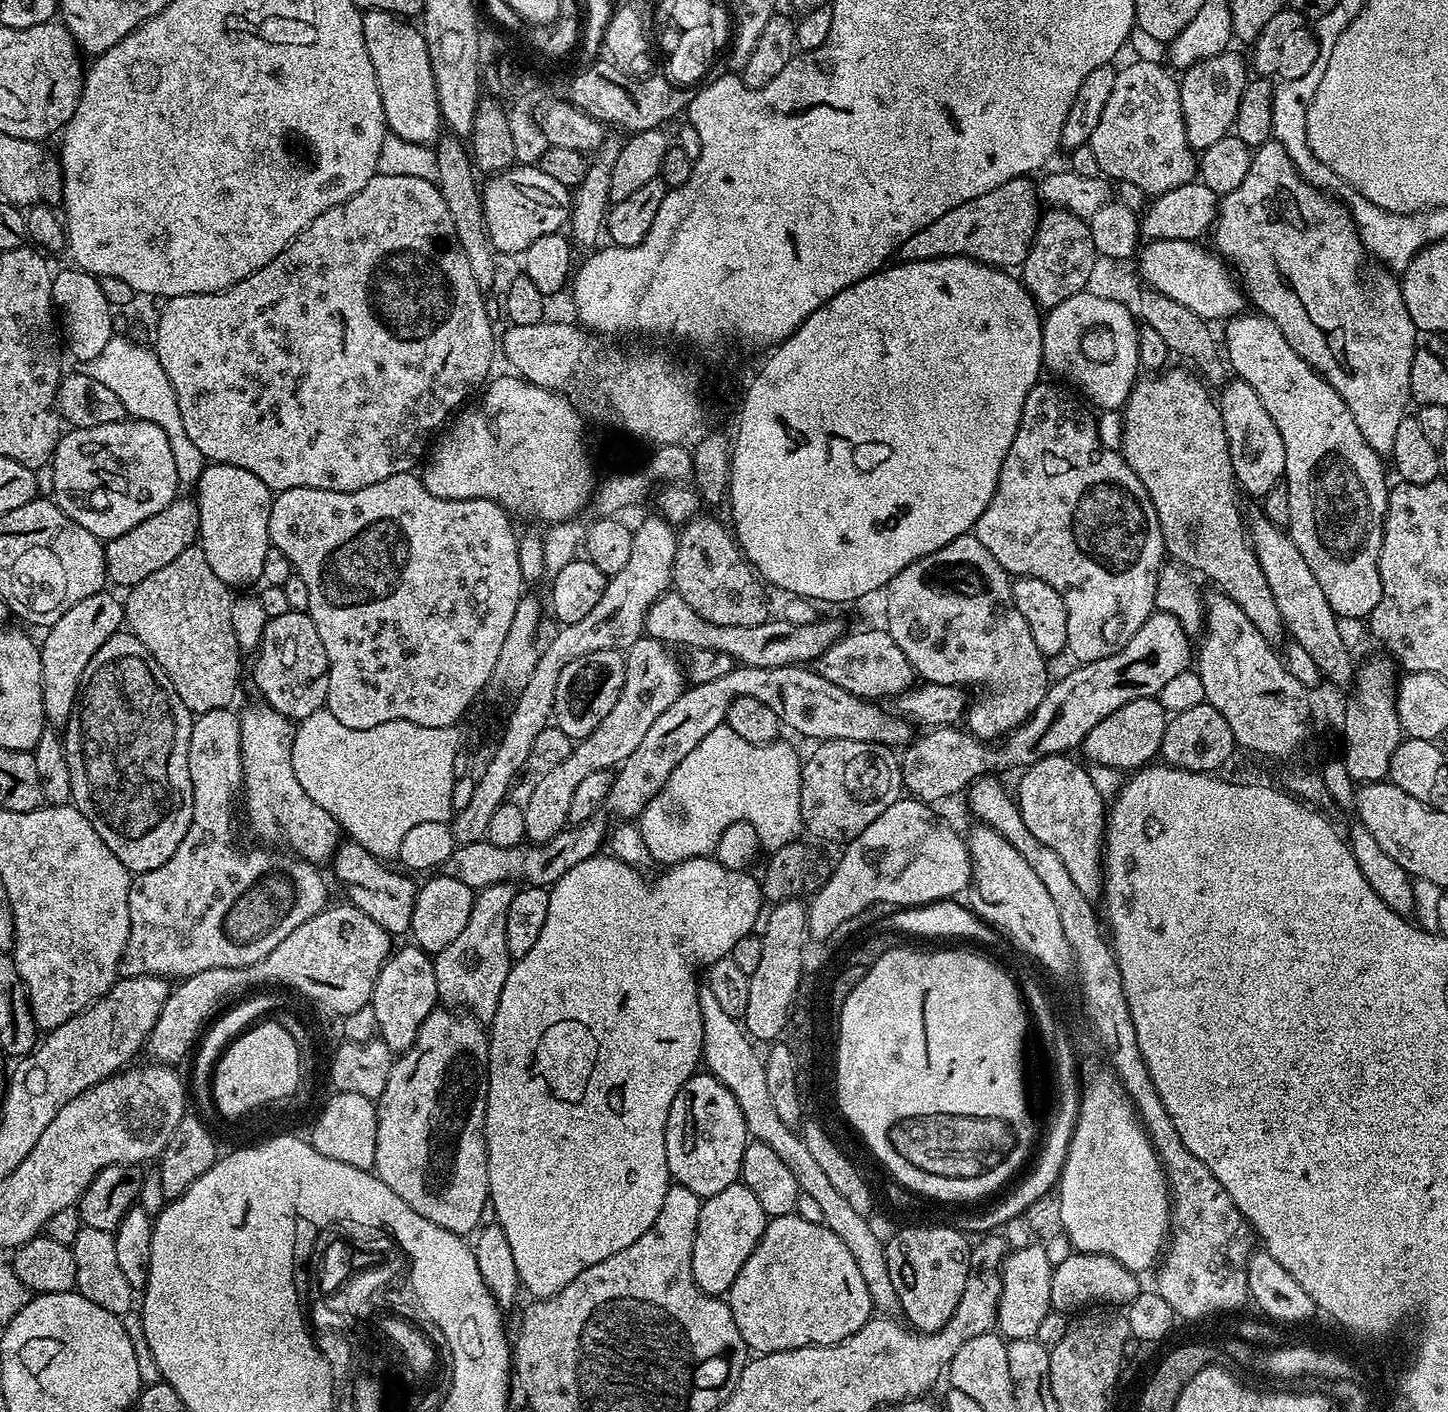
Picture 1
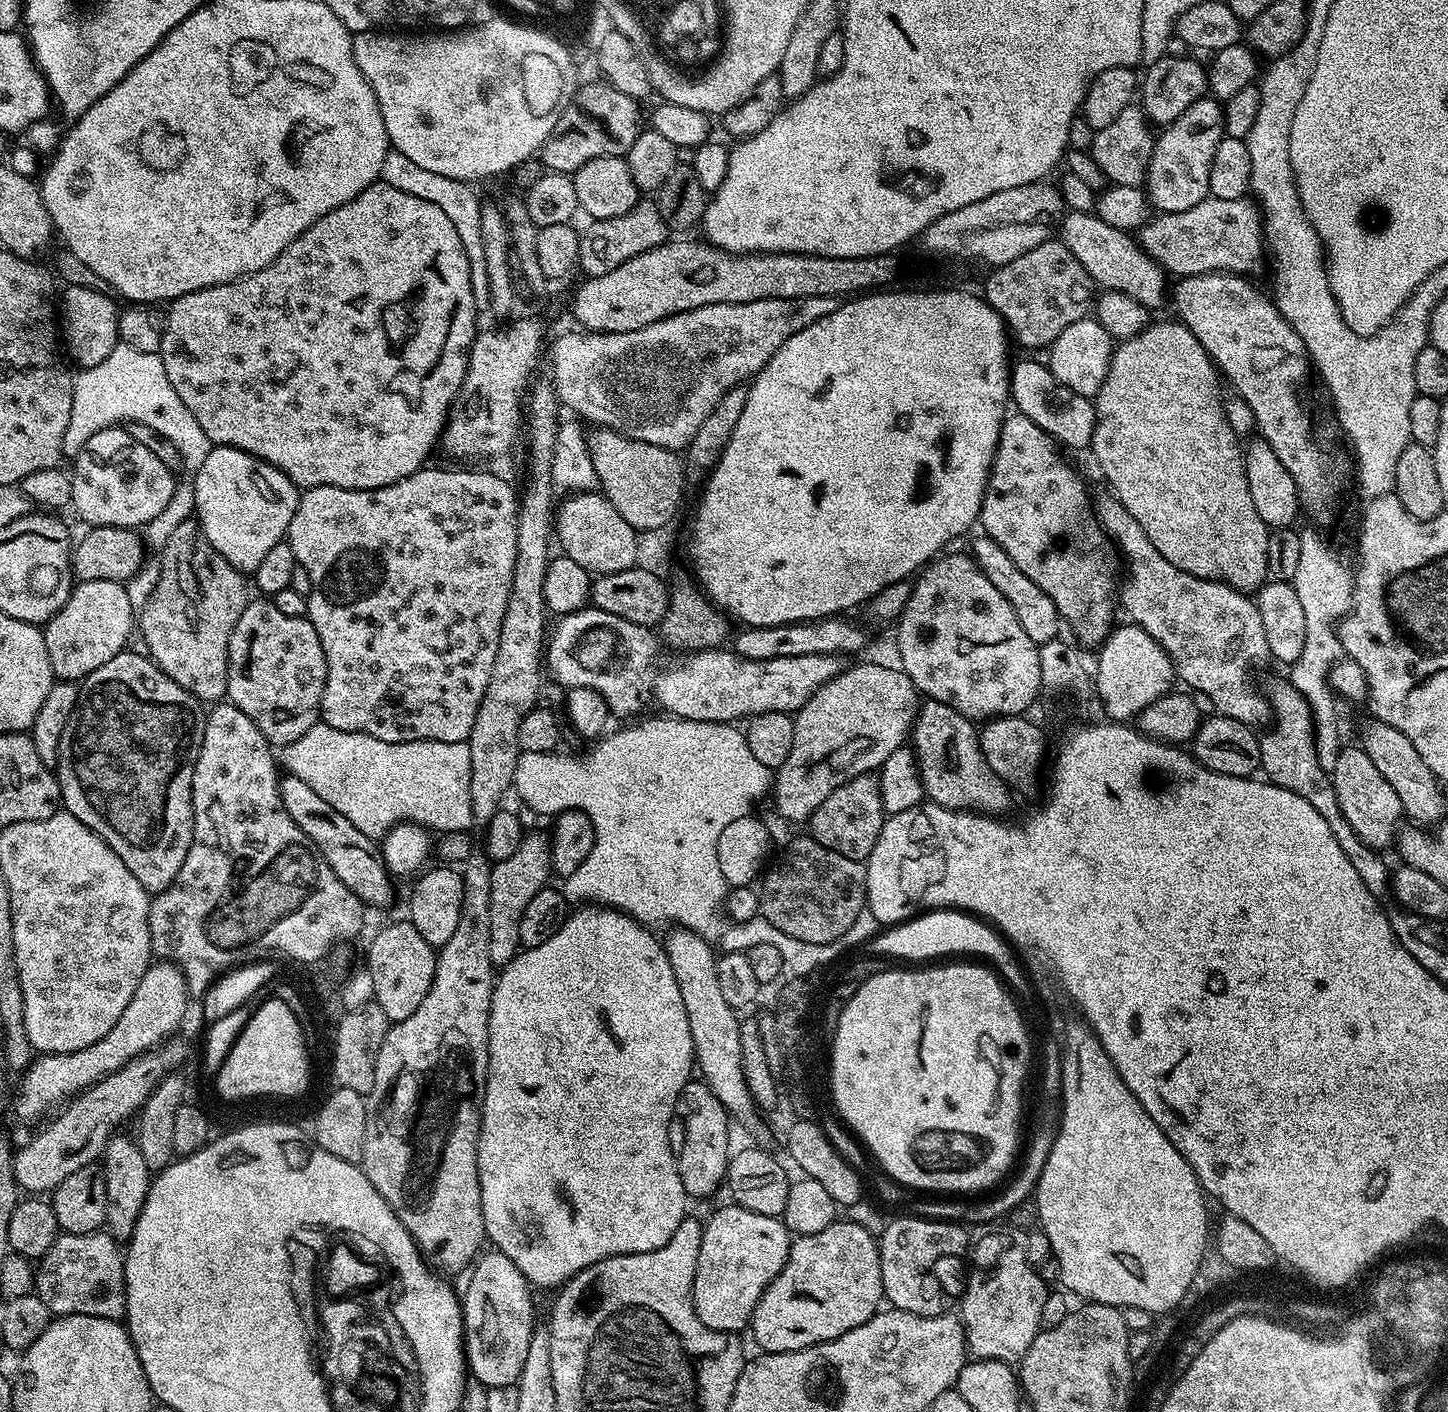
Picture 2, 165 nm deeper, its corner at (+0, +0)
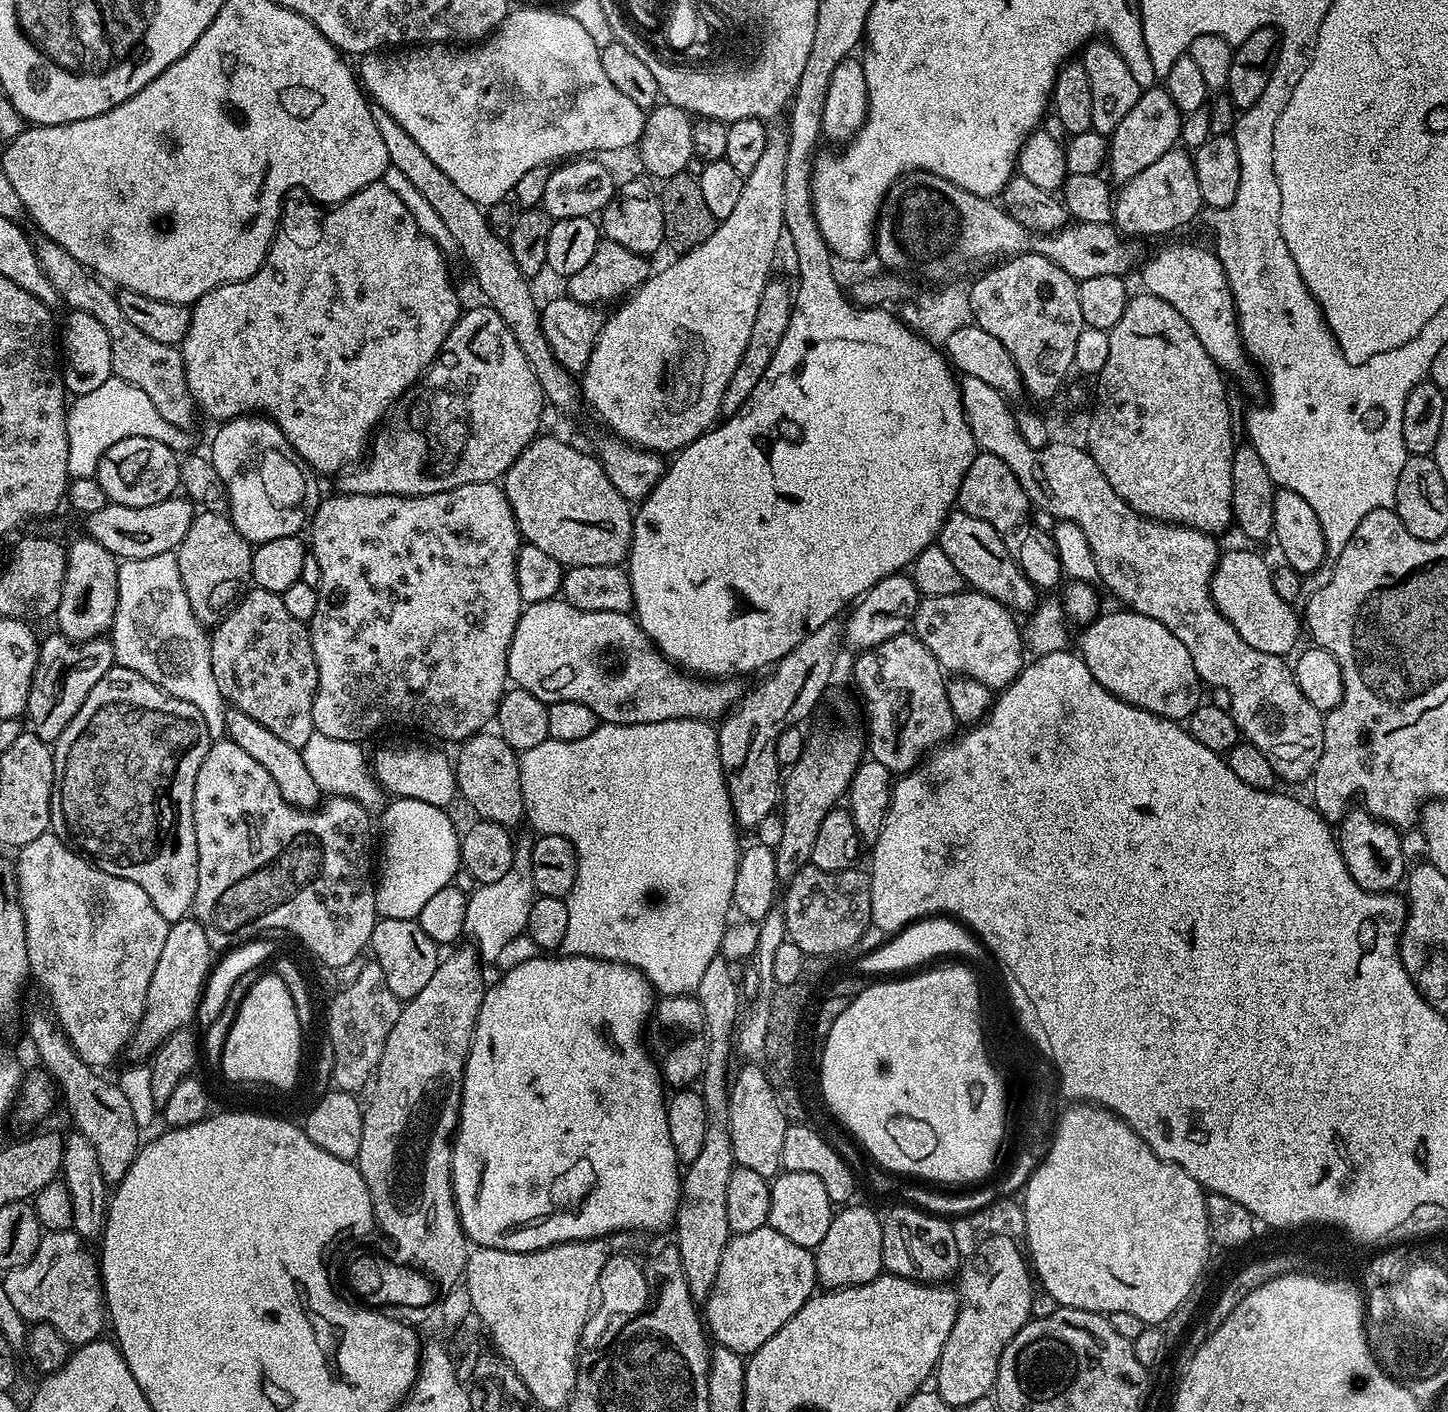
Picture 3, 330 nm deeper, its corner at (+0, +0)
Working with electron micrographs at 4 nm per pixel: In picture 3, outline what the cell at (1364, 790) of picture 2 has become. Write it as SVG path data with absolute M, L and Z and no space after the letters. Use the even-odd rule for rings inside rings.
M1356 806L1345 812L1344 819L1338 824L1340 853L1346 862L1346 870L1350 870L1350 878L1354 882L1358 882L1358 886L1362 886L1362 890L1383 894L1401 887L1406 876L1406 867L1404 868L1404 844L1400 841L1399 835L1401 836L1401 833L1393 825L1379 820L1377 816L1371 816L1364 811L1363 807Z

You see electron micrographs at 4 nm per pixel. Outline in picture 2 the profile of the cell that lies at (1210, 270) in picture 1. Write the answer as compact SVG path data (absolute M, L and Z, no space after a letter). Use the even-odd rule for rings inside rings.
M1069 211L1059 221L1058 239L1064 243L1066 250L1070 250L1070 254L1074 254L1074 258L1078 258L1078 262L1082 262L1093 285L1109 292L1130 294L1130 298L1138 298L1138 302L1142 302L1142 306L1150 310L1156 310L1156 307L1166 300L1164 269L1152 257L1146 255L1129 233L1114 226L1106 226L1106 222L1102 222L1102 218L1092 212Z

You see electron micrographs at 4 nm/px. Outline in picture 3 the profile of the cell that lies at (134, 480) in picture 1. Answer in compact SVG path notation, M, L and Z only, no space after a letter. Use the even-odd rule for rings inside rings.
M121 436L98 462L95 478L107 499L122 506L154 506L181 487L181 457L170 446L145 436Z

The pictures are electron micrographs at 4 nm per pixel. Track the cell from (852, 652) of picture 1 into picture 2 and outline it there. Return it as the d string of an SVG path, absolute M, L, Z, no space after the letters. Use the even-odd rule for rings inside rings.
M591 606L579 608L574 614L559 617L551 625L550 635L546 640L546 672L553 676L564 690L570 688L589 688L598 694L602 694L602 698L606 702L609 713L613 717L628 716L631 712L640 712L644 708L644 704L648 704L653 700L660 708L665 708L667 715L672 718L681 720L705 720L706 722L714 722L715 724L732 724L733 722L747 721L758 714L766 714L767 712L786 712L795 714L799 712L800 707L805 704L810 697L819 690L826 682L830 682L830 678L834 678L842 670L842 662L840 656L831 656L830 654L798 654L794 658L770 658L769 660L747 660L742 658L735 650L729 650L727 647L717 646L715 648L702 648L693 650L687 654L681 655L681 660L672 660L669 664L660 665L660 648L661 641L658 639L657 633L652 628L646 626L638 626L634 622L626 622L626 618L618 618L614 614L606 614L602 610Z

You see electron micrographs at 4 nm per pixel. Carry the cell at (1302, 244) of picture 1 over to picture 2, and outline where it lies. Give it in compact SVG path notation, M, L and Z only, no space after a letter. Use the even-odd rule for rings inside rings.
M1209 198L1198 202L1198 206L1190 206L1190 210L1166 212L1157 215L1151 222L1138 229L1138 243L1146 255L1152 257L1165 273L1173 277L1183 278L1197 276L1207 272L1235 272L1252 274L1266 260L1266 245L1262 227L1262 213L1251 199L1231 200L1230 198Z

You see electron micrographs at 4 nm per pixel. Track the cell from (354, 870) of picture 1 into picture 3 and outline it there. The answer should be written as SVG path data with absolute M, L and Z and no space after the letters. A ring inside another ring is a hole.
M228 708L225 730L227 739L238 742L238 746L242 746L242 750L246 750L246 754L250 754L250 758L261 764L266 774L270 774L270 778L274 778L274 786L278 786L278 792L282 794L282 798L286 798L286 802L290 802L295 808L309 810L315 809L321 803L321 790L314 782L313 776L306 770L301 749L282 742L282 738L270 734L270 730L262 726L262 722L254 722L250 714L242 714L242 710L237 708Z

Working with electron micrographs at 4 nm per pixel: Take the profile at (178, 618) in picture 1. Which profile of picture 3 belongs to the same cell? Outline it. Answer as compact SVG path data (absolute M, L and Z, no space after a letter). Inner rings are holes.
M200 510L186 530L186 538L176 547L175 555L182 586L189 598L190 608L203 626L215 626L232 611L241 596L249 591L252 578L252 549L242 534L223 512Z

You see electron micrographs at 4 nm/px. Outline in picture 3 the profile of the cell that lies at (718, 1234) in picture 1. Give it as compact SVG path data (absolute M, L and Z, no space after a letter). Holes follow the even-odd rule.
M770 1227L750 1230L750 1234L733 1235L722 1250L722 1258L718 1265L717 1278L709 1292L707 1300L702 1304L702 1316L706 1321L707 1331L717 1345L728 1347L742 1357L749 1357L757 1352L817 1291L816 1257L809 1249L798 1246L798 1242L790 1242L778 1230Z

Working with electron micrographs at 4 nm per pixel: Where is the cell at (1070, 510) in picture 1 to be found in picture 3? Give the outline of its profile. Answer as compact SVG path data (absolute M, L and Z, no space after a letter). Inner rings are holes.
M977 451L974 462L970 462L970 470L966 470L962 478L958 508L974 518L990 522L990 526L998 530L998 534L1006 542L1006 550L1010 550L1010 554L1036 589L1052 588L1062 580L1056 541L1053 540L1051 531L1043 532L1040 528L1032 528L1028 521L1030 501L1026 490L1022 490L1018 478L1014 476L1014 470L1010 470L1010 466L1002 462L1002 458L996 458L989 452Z

